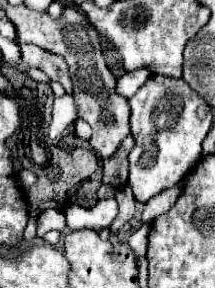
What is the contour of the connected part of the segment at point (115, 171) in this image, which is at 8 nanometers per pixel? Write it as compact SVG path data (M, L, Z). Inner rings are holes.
M126 136L120 144L120 148L116 150L114 156L110 156L108 160L104 160L104 184L110 184L114 188L120 188L126 184L128 178L128 154L134 146L134 138Z

